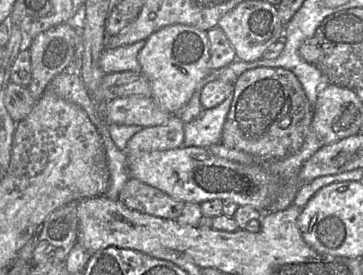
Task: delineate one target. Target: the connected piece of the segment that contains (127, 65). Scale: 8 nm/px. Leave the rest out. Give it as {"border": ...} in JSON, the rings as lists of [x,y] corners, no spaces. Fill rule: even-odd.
{"border":[[[146,40],[118,48],[106,48],[100,58],[100,67],[105,74],[123,71],[141,72],[138,55]]]}

